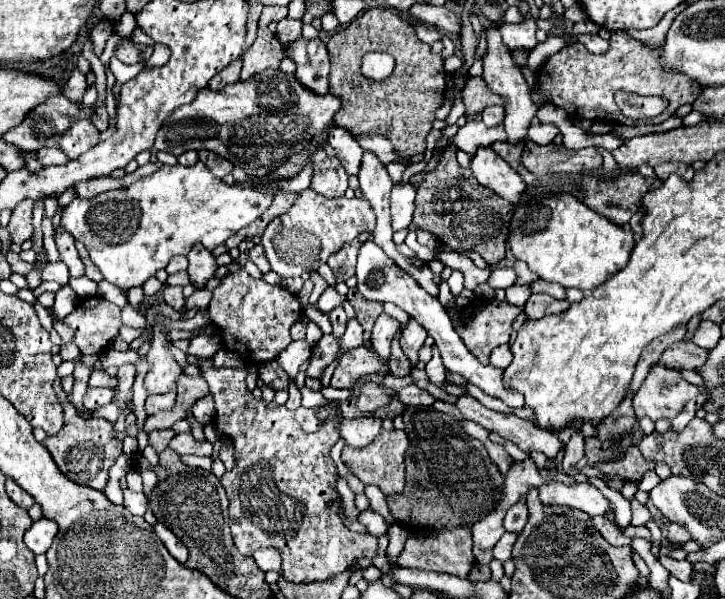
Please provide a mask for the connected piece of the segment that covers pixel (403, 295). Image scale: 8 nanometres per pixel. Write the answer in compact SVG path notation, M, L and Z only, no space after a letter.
M372 240L364 242L358 254L358 264L356 264L356 278L358 278L358 290L366 300L376 300L376 302L394 302L396 306L400 306L402 310L406 310L412 318L416 318L426 330L428 334L436 340L436 346L440 350L442 362L448 370L460 374L462 378L466 378L470 384L476 384L478 388L482 388L484 392L488 392L490 396L496 396L500 400L504 400L508 406L512 408L520 408L524 404L524 396L518 392L510 392L504 390L502 386L502 370L494 368L494 366L482 366L476 356L472 356L472 352L464 346L464 342L460 340L458 332L454 330L446 310L442 308L442 304L438 302L438 298L430 296L422 286L416 284L416 280L404 272L402 268L396 266L396 262L386 256L380 246L376 246Z

